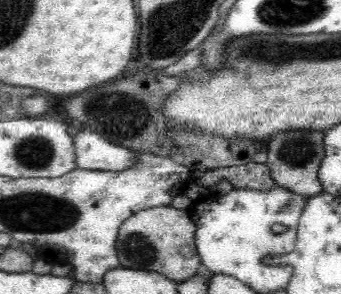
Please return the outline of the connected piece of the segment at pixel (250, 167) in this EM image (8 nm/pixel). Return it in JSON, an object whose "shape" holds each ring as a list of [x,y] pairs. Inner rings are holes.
{"shape":[[[249,162],[247,166],[233,166],[223,170],[209,170],[203,174],[199,186],[213,188],[221,180],[227,180],[233,184],[233,188],[247,188],[247,190],[271,190],[277,182],[271,176],[271,170],[267,164],[255,164]]]}

